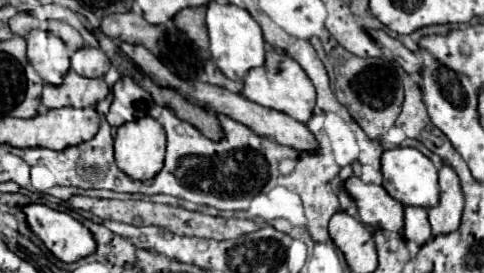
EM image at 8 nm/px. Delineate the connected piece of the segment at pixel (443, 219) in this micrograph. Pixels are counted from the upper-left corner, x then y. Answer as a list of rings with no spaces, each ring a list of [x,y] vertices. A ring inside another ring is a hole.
[[[443,164],[439,170],[439,188],[441,188],[439,204],[427,210],[433,236],[455,232],[459,228],[463,212],[463,192],[459,186],[459,176],[449,164]]]

